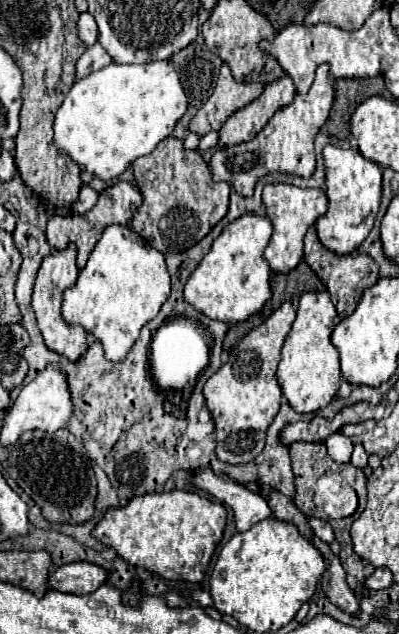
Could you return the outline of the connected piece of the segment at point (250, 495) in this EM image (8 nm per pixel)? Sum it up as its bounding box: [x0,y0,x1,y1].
[193,469,273,531]

